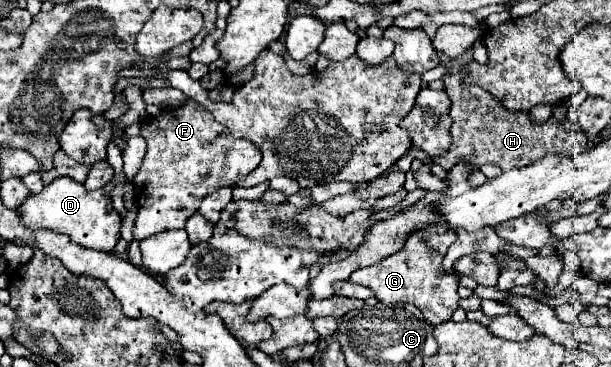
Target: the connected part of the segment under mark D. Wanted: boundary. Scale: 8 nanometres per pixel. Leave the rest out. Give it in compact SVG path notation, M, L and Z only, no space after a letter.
M57 178L39 194L31 194L19 206L19 214L23 224L27 224L31 230L47 228L59 234L67 234L75 244L99 252L111 252L121 238L121 216L113 208L111 198L105 194L105 190L87 190L83 184L71 178Z

